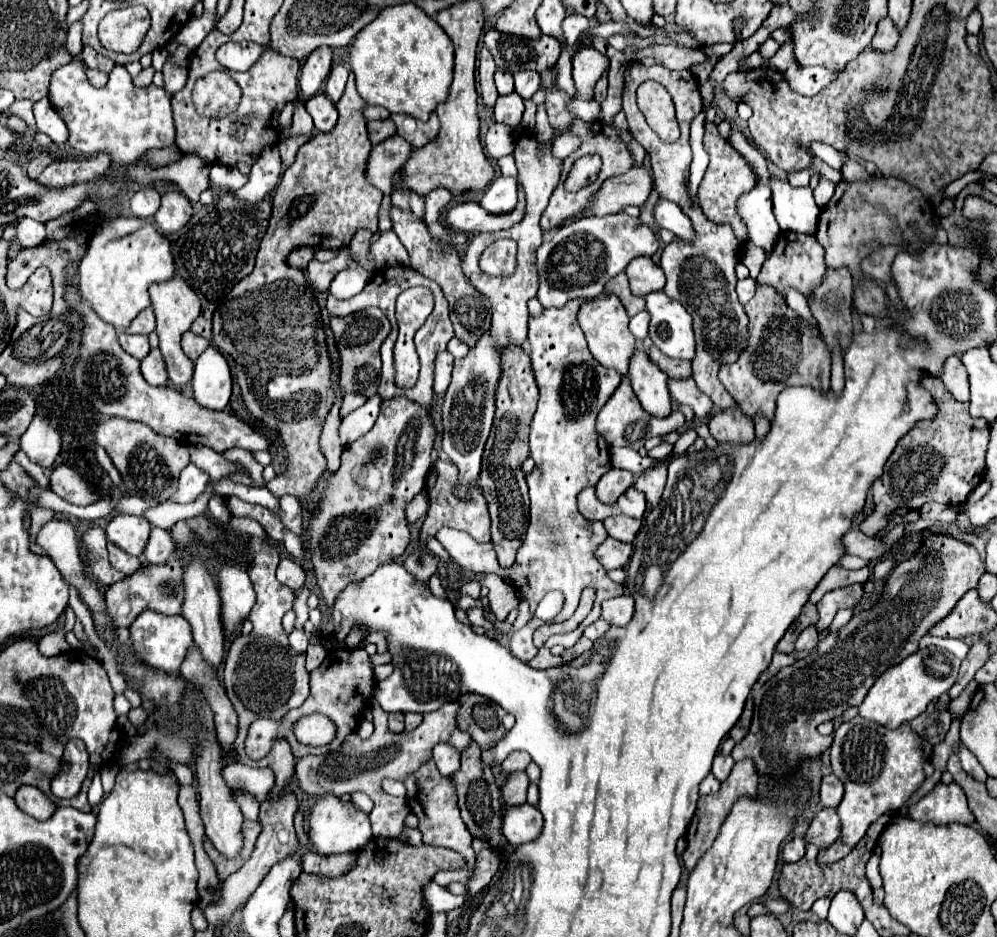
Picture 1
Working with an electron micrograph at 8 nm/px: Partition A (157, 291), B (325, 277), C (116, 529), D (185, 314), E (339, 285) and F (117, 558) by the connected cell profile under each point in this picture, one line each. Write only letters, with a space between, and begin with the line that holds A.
A D
B
C
E
F

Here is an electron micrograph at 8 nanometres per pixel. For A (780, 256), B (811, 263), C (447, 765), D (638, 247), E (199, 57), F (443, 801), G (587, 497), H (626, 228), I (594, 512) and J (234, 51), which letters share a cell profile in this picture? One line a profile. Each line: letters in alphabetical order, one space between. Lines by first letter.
A B
C
D H
E
F
G I
J

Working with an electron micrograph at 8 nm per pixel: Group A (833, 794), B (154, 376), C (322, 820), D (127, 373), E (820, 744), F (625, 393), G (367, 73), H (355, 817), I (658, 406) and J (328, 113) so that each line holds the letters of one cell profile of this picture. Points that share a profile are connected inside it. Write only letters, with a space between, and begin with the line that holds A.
A
B
C H
D
E
F
G
I
J

